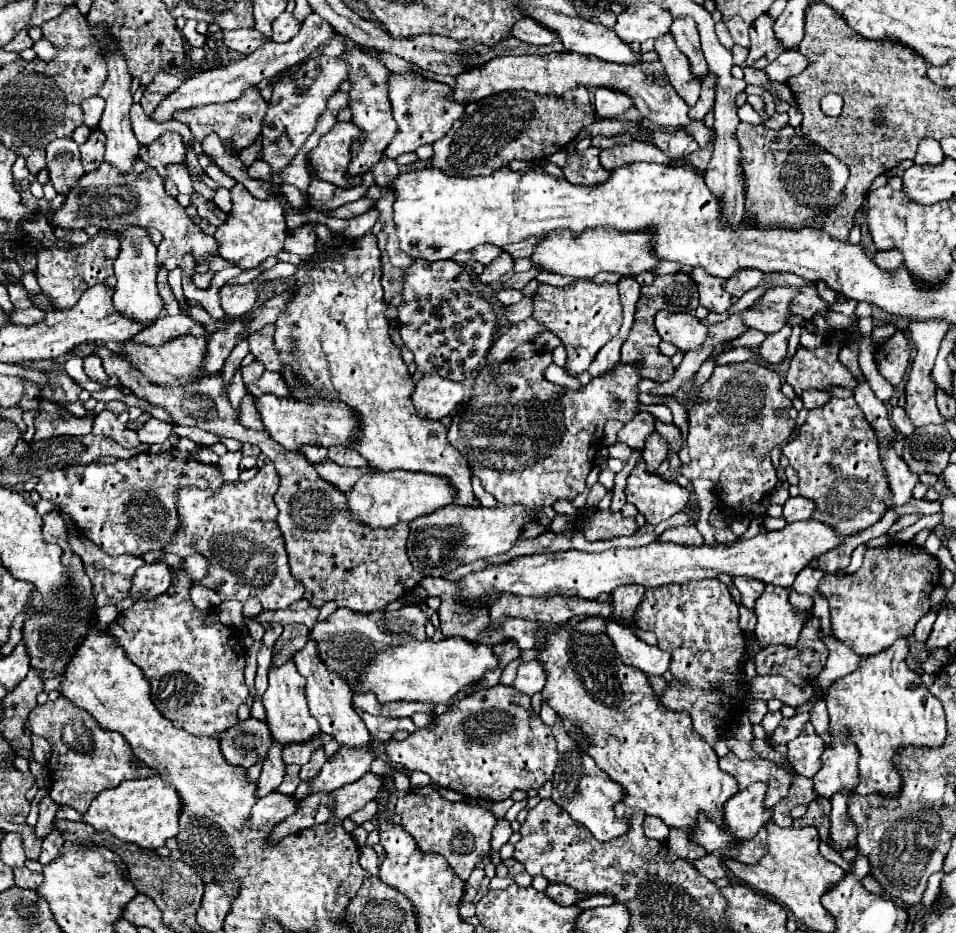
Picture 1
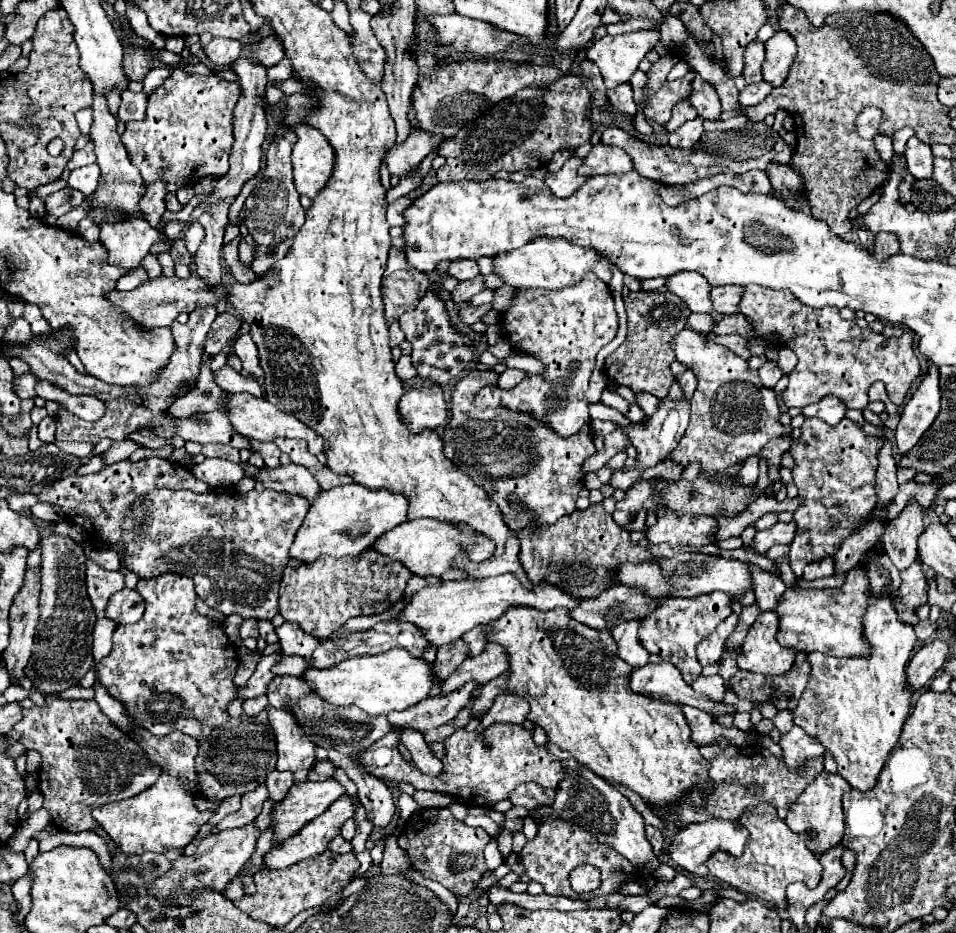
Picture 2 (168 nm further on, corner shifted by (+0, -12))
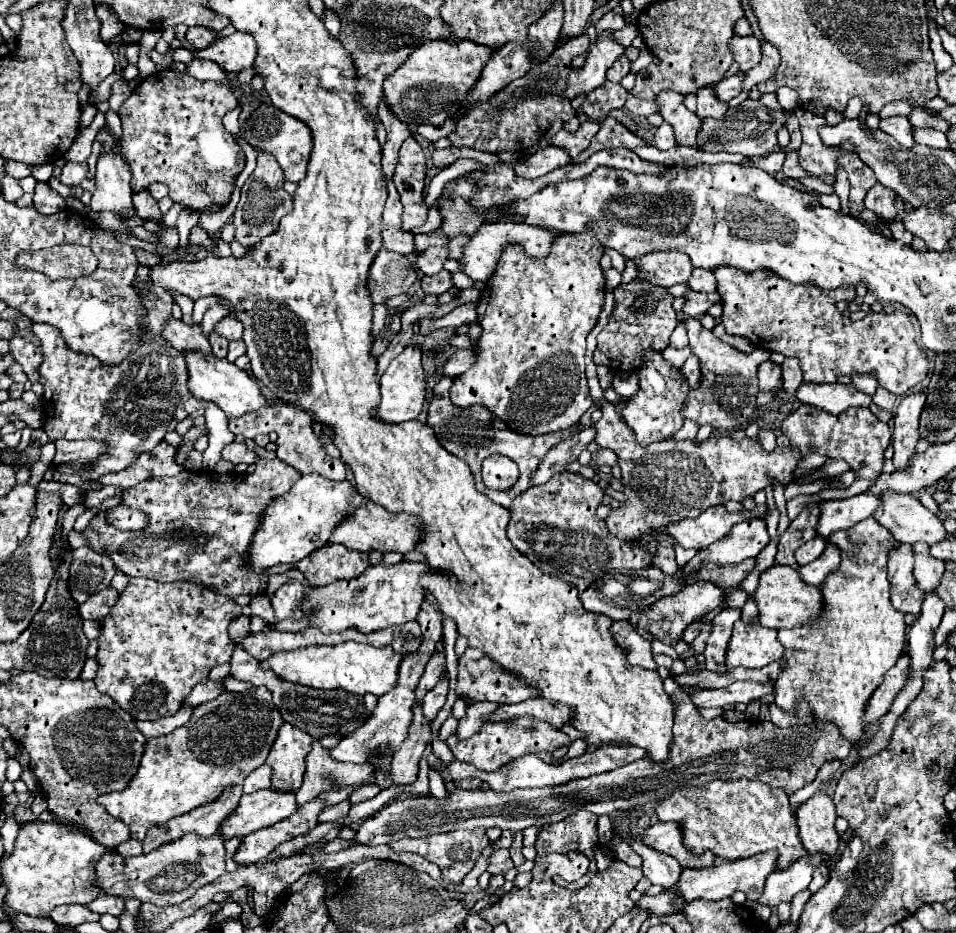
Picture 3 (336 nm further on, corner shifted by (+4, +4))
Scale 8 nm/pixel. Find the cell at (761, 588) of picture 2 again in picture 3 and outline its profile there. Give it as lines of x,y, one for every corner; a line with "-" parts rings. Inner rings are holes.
555,474
547,484
531,486
513,500
509,508
511,520
507,526
507,536
513,546
525,554
541,572
573,584
579,592
601,578
605,568
639,570
649,566
651,556
655,554
655,544
651,544
651,540
643,548
635,548
627,544
627,540
619,540
607,532
607,524
597,516
603,494
605,492
597,482
585,480
579,474

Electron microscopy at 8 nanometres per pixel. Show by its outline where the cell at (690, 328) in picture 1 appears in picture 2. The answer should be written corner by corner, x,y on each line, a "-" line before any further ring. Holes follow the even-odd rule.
691,328
679,332
675,338
675,360
683,362
699,378
699,386
691,398
691,422
671,454
675,462
687,466
697,460
703,470
731,470
749,456
757,456
767,440
791,432
791,428
779,422
775,392
761,384
757,370
751,370
745,360
707,338
707,334

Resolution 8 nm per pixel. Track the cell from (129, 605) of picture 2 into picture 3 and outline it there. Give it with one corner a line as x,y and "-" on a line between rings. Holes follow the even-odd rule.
109,586
101,592
95,592
95,596
89,596
89,600
85,600
79,606
79,614
83,618
91,618
91,620
101,620
103,616
107,616
107,612
111,612
111,608
115,606
115,602
119,600
119,592

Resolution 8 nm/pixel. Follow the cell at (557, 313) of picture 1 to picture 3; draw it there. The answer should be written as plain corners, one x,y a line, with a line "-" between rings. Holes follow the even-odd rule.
581,232
581,234
567,234
567,236
557,236
555,244
551,248
551,254
545,260
531,260
525,256
521,246
509,246
503,250
503,256
499,260
499,266
495,270
495,274
491,276
491,280
487,280
485,288
481,290
481,300
477,306
477,322
483,328
483,336
477,342
477,362
475,366
471,366
465,374
457,376
453,386
451,386
451,402
467,408
473,404
485,404
497,418
501,418
503,422
507,422
509,428
515,428
517,432
523,434
547,434
547,432
561,432
573,424
579,422
579,418
589,410
589,406
593,404
591,396
589,396
589,386
587,386
587,378
585,378
585,338
587,334
595,328
595,324
599,322
599,316
603,312
603,302
605,302
605,276
603,270
599,266
599,258
603,256
605,248
595,240
595,236
591,232

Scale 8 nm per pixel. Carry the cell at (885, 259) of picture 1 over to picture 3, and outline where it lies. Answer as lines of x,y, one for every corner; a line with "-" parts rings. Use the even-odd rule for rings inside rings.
875,184
865,196
865,208
875,212
877,216
881,216
887,222
891,222
897,216
893,202
895,202
895,192
881,184

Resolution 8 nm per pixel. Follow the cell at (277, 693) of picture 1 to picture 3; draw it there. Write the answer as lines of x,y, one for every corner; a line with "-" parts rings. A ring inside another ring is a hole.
283,724
277,732
275,744
267,756
267,764
273,768
273,788
299,790
305,774
305,758
311,752
313,738
303,730

